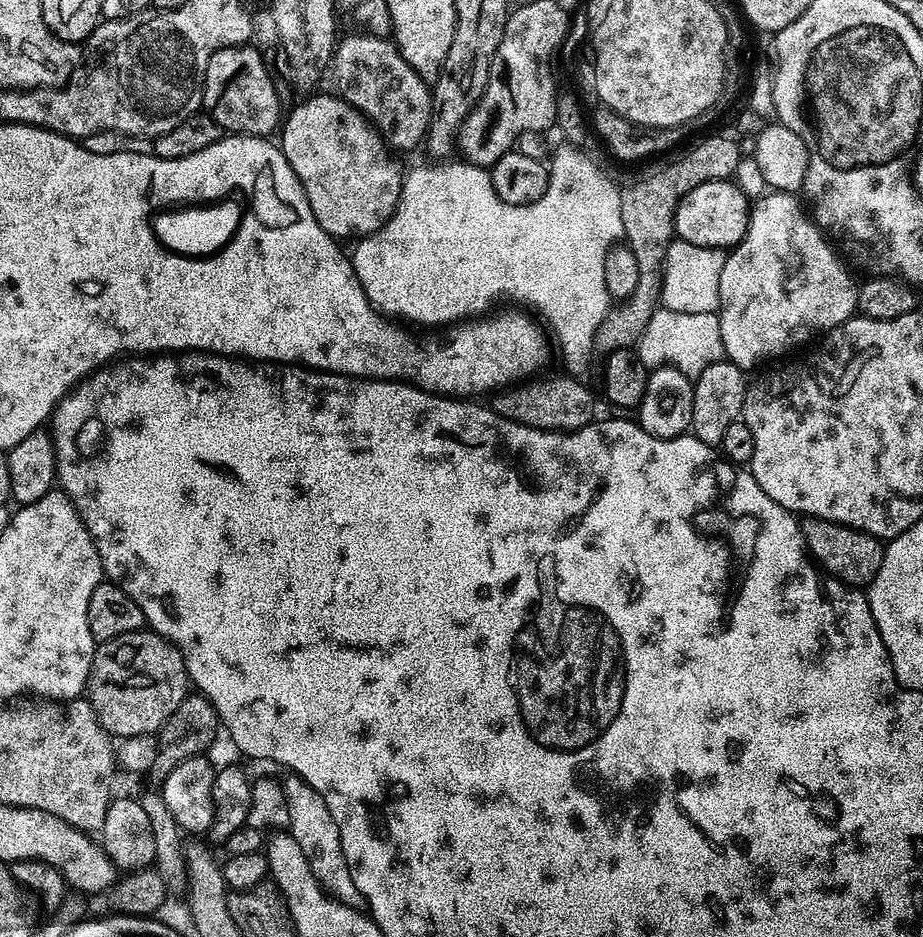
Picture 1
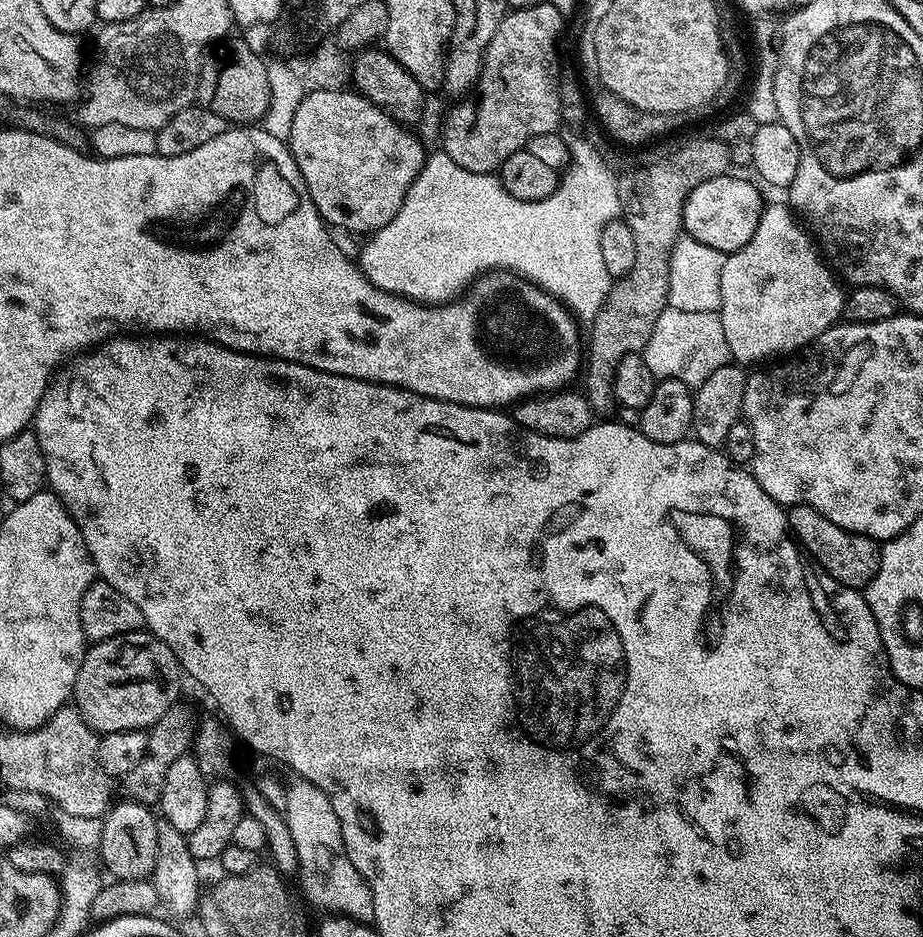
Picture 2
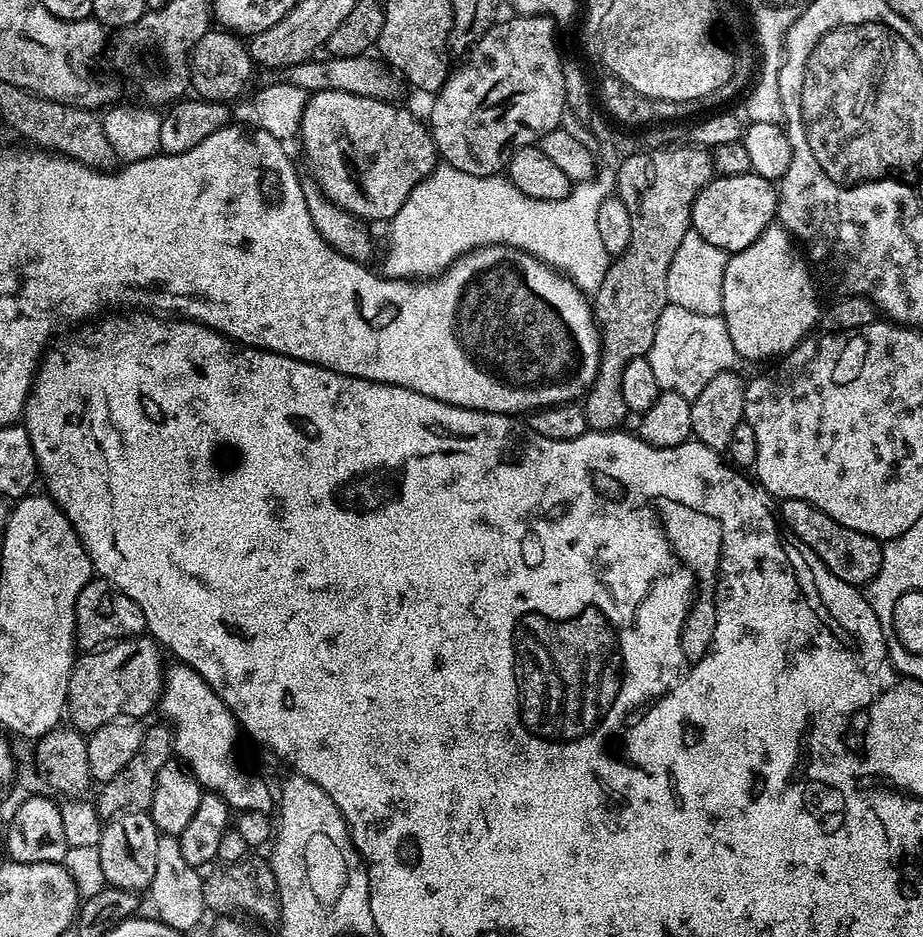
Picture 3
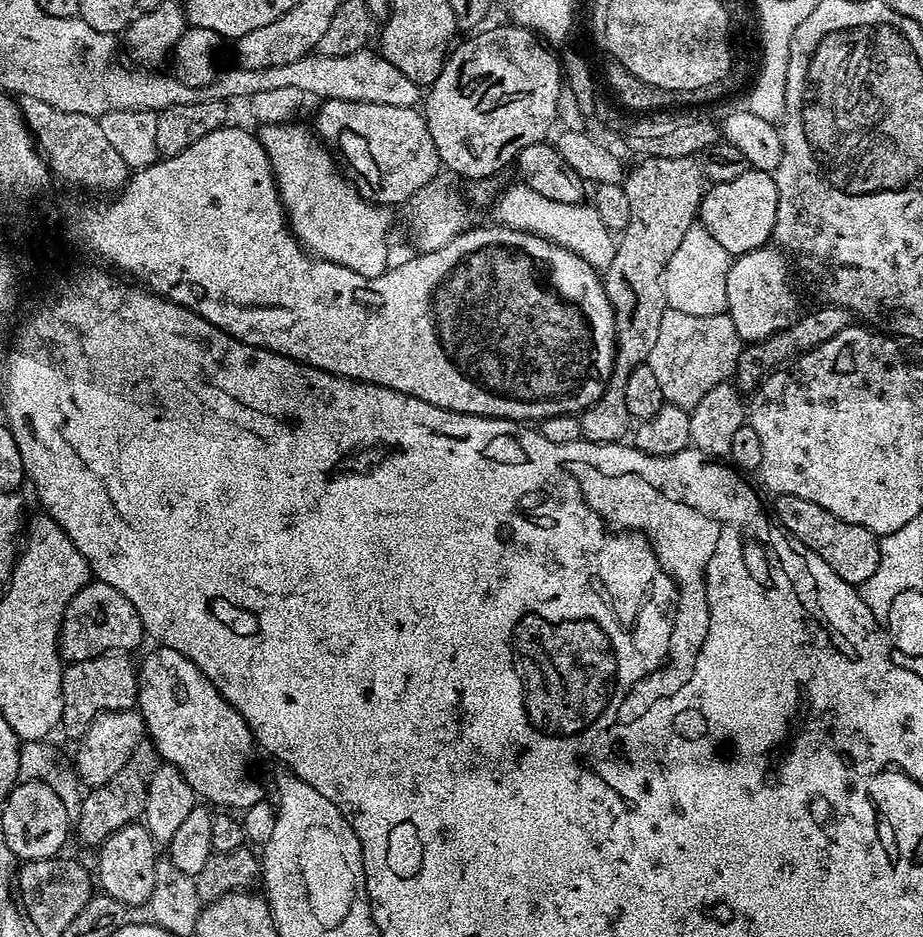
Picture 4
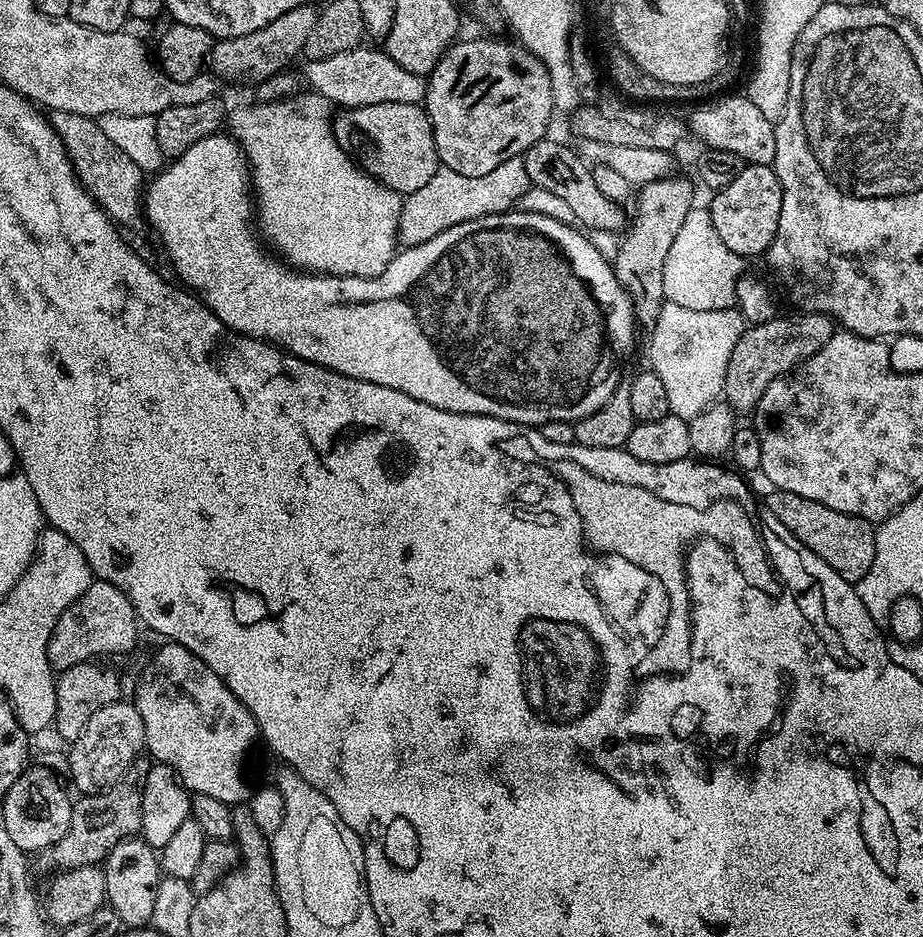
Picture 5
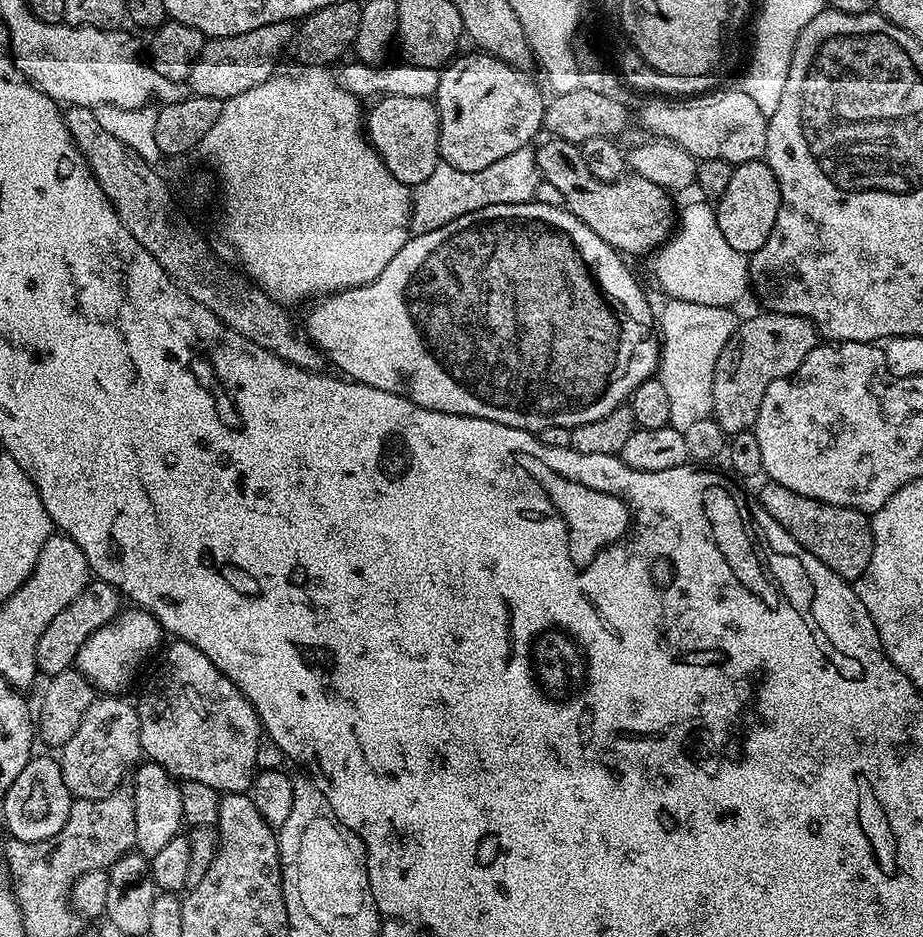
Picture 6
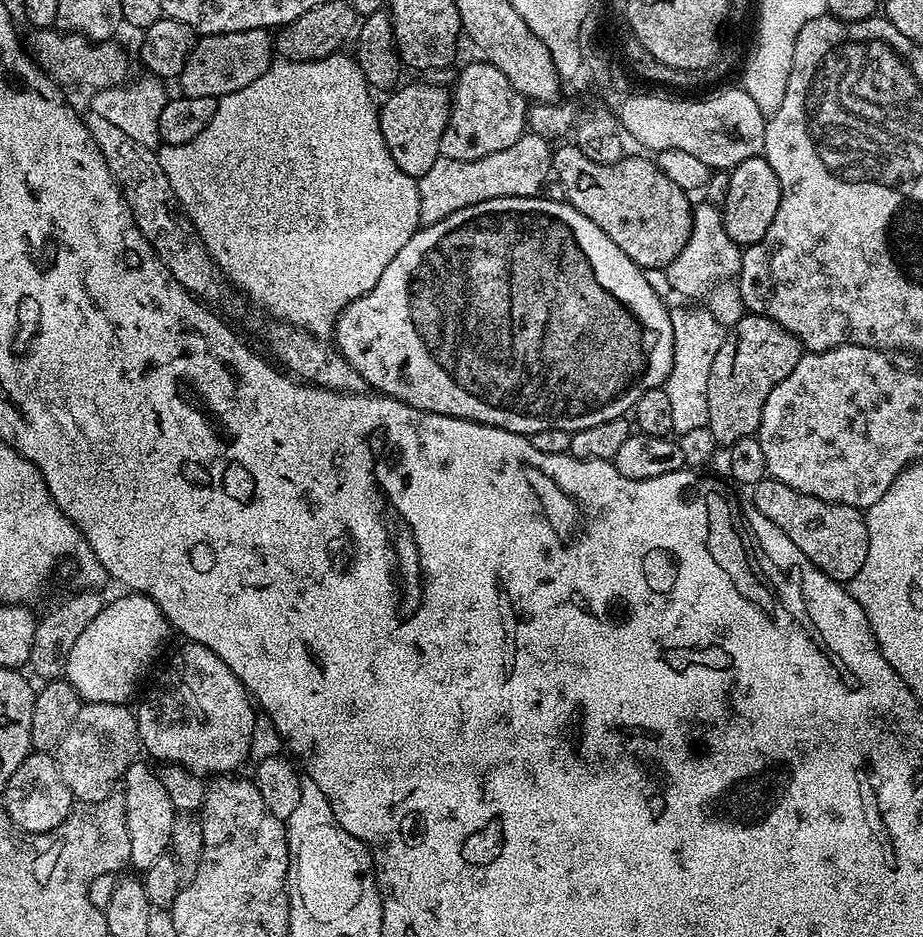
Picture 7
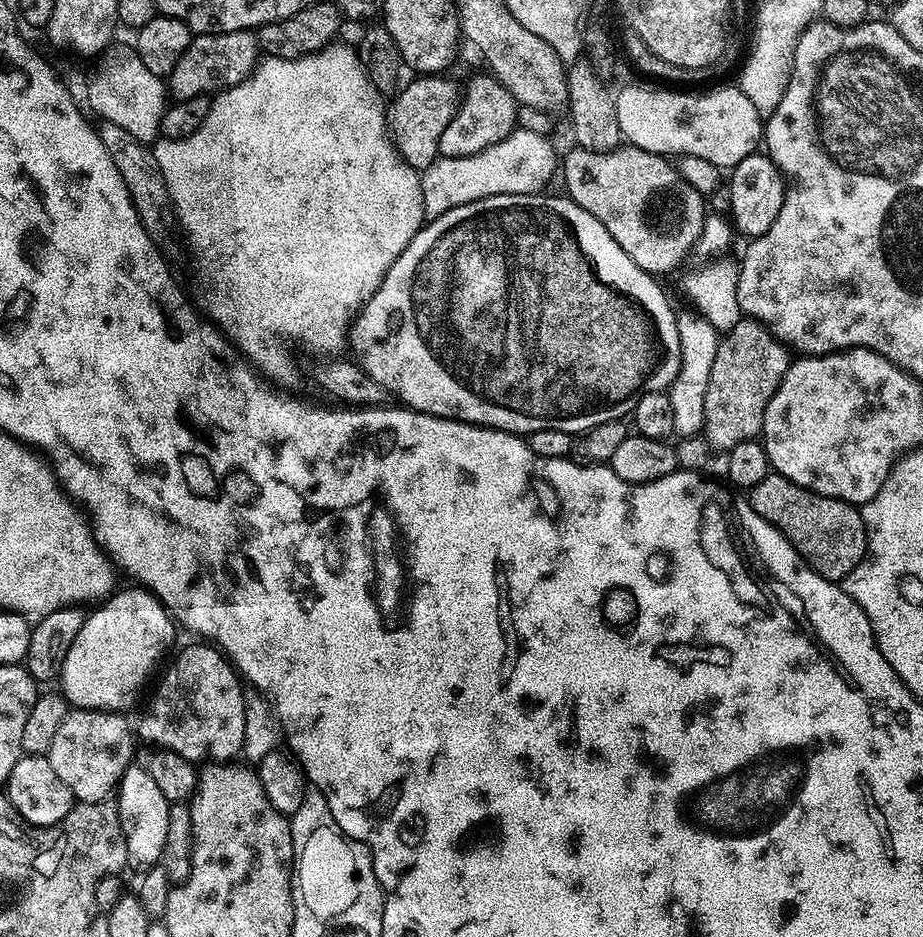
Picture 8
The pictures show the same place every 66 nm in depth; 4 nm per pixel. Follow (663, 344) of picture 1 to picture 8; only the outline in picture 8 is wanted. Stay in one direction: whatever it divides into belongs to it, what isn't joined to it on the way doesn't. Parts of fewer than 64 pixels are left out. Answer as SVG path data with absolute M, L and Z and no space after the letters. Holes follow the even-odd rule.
M681 311L677 315L680 339L680 370L672 387L667 389L670 407L674 410L674 433L677 437L698 436L703 433L706 418L706 390L710 382L710 366L714 366L714 354L720 345L716 328L697 316L695 311Z

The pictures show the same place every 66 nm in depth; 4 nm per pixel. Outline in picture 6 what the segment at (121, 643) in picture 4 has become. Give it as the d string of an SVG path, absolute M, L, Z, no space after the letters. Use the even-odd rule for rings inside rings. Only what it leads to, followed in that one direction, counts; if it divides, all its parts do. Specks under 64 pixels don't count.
M93 579L71 602L57 614L54 622L46 626L42 638L38 638L36 651L36 666L45 677L51 678L69 671L75 665L76 655L82 649L83 643L100 627L106 626L122 612L122 597L116 589L111 588L105 580Z

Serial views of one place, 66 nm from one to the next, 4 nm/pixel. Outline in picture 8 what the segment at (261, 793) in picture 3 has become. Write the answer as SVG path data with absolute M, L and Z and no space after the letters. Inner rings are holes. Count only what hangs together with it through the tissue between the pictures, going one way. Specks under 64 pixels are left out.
M208 642L198 643L200 644L186 645L177 654L176 661L169 666L168 673L161 678L160 685L148 704L148 713L140 720L140 728L138 724L138 736L139 739L141 736L142 739L149 740L149 745L169 748L174 754L189 762L228 762L241 755L245 742L245 685L221 649Z

